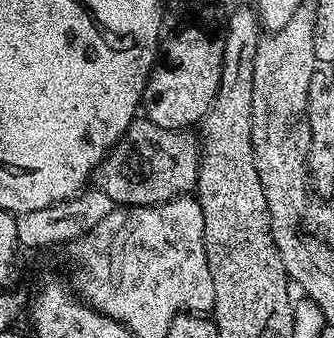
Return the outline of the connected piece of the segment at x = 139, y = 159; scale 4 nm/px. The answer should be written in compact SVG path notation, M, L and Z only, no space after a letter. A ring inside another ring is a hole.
M136 119L126 129L126 134L118 140L106 154L106 157L92 174L93 184L108 199L114 201L115 206L128 205L159 205L165 201L173 201L176 197L189 194L198 184L198 168L202 151L197 136L185 129L165 129L156 123L145 119Z

